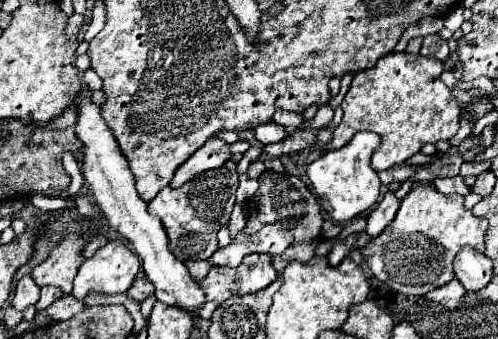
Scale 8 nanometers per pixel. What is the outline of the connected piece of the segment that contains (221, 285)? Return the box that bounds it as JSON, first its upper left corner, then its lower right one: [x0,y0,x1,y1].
[197,253,279,319]

